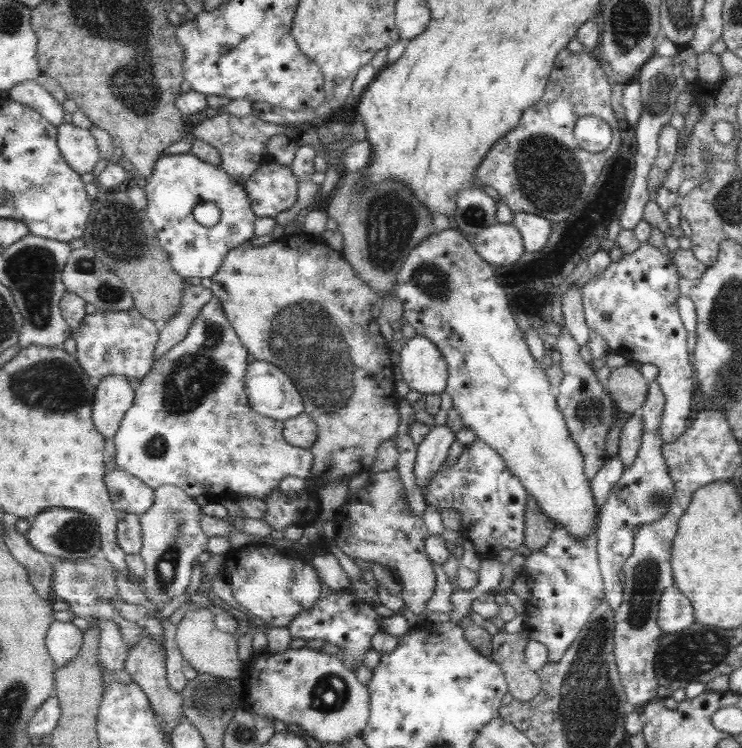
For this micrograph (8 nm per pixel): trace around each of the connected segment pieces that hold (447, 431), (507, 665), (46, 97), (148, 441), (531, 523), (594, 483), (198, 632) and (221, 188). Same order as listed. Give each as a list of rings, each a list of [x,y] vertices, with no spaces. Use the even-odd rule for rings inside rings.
[[[448,424],[436,425],[427,438],[418,444],[415,474],[418,487],[422,489],[422,492],[448,460],[450,448],[456,441],[456,434],[457,432],[449,428]]]
[[[504,630],[491,635],[491,652],[488,659],[500,666],[507,692],[515,702],[527,702],[540,692],[540,677],[524,661],[527,632],[506,633]]]
[[[26,80],[8,91],[8,98],[37,109],[51,124],[64,123],[63,106],[35,80]]]
[[[214,297],[207,306],[201,310],[199,316],[195,319],[191,331],[185,337],[185,340],[176,344],[167,354],[164,354],[160,359],[154,362],[152,371],[143,379],[138,380],[135,384],[136,403],[131,410],[127,411],[125,418],[122,420],[120,429],[113,438],[116,448],[115,460],[120,469],[133,473],[146,482],[154,490],[164,484],[174,484],[180,486],[189,496],[194,499],[205,500],[212,494],[221,494],[225,492],[232,496],[255,497],[261,500],[271,494],[276,488],[280,488],[280,484],[284,478],[289,476],[297,476],[302,479],[307,479],[312,474],[312,466],[315,464],[316,457],[308,448],[301,448],[297,445],[289,444],[289,441],[284,437],[284,421],[276,421],[275,419],[263,416],[258,413],[249,403],[249,398],[246,388],[246,376],[249,368],[249,349],[241,342],[241,338],[237,335],[235,329],[231,328],[230,320],[225,314],[224,306],[221,301]]]
[[[528,496],[527,506],[524,508],[524,542],[529,552],[541,552],[541,548],[549,540],[549,535],[556,524],[553,519],[541,512],[540,505]]]
[[[618,455],[609,456],[605,462],[599,467],[596,475],[589,481],[593,502],[595,502],[597,511],[597,523],[601,507],[606,501],[607,493],[614,488],[614,484],[619,480],[621,473],[624,471],[624,466],[619,460]]]
[[[209,609],[187,611],[177,625],[176,644],[185,660],[199,673],[212,674],[221,678],[240,679],[245,665],[239,660],[237,636],[217,628],[215,614]]]
[[[168,152],[163,155],[156,162],[155,172],[143,183],[143,187],[148,198],[148,207],[145,211],[153,221],[154,227],[157,228],[161,246],[169,252],[173,269],[185,279],[191,277],[213,278],[222,268],[229,251],[247,243],[255,234],[255,222],[257,222],[258,216],[253,210],[252,200],[249,198],[244,183],[233,180],[232,176],[221,167],[201,160],[191,152],[183,154]],[[207,201],[214,202],[222,210],[221,222],[213,228],[201,226],[193,214],[193,209],[197,204]]]

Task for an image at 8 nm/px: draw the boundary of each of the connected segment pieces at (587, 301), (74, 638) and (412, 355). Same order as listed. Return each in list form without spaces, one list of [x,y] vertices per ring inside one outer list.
[[[640,243],[639,248],[631,253],[623,253],[618,262],[610,262],[605,271],[599,277],[591,278],[581,286],[581,310],[589,332],[600,335],[607,345],[607,351],[622,355],[627,363],[638,362],[653,364],[657,367],[657,376],[654,381],[658,384],[664,396],[663,413],[658,424],[658,435],[663,443],[677,440],[677,437],[685,430],[687,416],[691,410],[691,393],[695,389],[695,371],[687,355],[686,338],[677,309],[679,298],[678,275],[669,255],[663,255],[656,247],[649,243]]]
[[[56,621],[48,630],[46,644],[57,668],[61,668],[80,655],[84,646],[84,632],[71,621]]]
[[[415,335],[400,353],[398,374],[422,396],[439,394],[448,387],[448,361],[428,337]]]

